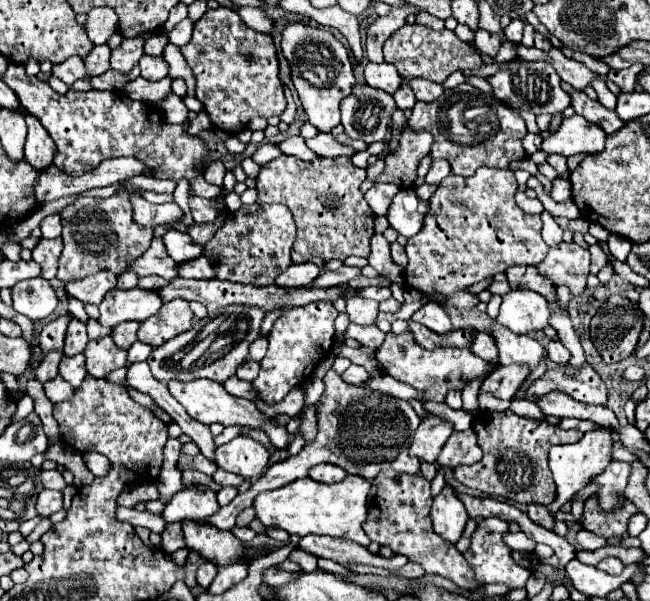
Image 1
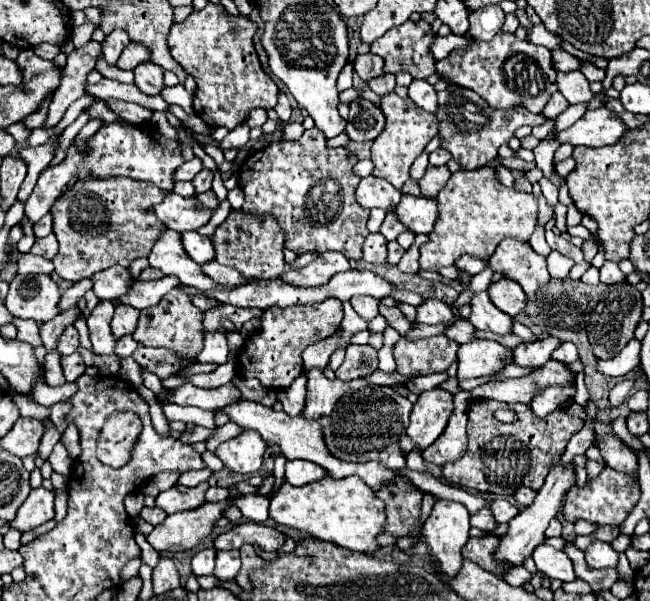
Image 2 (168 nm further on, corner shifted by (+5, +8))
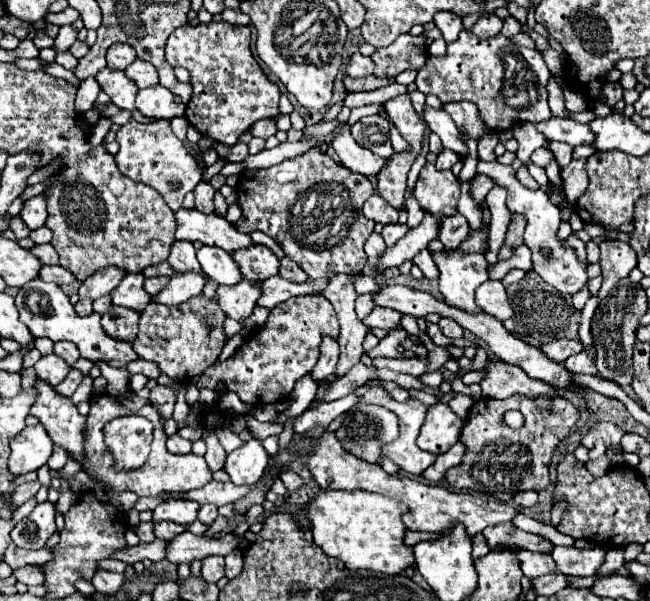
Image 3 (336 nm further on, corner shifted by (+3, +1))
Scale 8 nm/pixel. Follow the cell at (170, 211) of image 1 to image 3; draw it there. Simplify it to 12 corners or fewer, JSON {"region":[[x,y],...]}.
{"region":[[176,211],[176,239],[228,253],[252,245],[214,213]]}

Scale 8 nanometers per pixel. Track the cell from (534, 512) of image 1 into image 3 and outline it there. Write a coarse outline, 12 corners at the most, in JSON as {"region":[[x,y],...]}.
{"region":[[524,491],[514,497],[518,507],[534,507],[538,501],[536,491]]}

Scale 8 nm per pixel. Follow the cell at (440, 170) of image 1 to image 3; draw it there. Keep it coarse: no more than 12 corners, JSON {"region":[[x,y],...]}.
{"region":[[444,149],[436,159],[436,169],[450,169],[458,155]]}

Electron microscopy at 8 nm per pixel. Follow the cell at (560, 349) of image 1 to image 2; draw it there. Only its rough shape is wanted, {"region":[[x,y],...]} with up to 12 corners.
{"region":[[564,342],[552,358],[566,364],[578,360],[578,348]]}

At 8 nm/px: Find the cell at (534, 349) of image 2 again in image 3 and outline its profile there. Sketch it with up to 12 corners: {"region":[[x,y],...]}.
{"region":[[556,339],[540,351],[556,363],[584,349],[582,341]]}

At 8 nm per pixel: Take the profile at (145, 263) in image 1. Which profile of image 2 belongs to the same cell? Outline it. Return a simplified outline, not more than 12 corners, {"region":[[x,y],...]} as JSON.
{"region":[[166,230],[150,266],[184,286],[226,290],[182,250],[182,236]]}

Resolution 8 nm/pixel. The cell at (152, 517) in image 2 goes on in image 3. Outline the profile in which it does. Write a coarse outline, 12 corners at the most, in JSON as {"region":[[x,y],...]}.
{"region":[[170,521],[154,523],[158,539],[172,541],[186,527]]}

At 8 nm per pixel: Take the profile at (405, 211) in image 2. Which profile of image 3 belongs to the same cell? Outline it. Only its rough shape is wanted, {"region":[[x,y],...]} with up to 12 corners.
{"region":[[456,213],[440,217],[438,239],[454,249],[470,233],[468,221]]}

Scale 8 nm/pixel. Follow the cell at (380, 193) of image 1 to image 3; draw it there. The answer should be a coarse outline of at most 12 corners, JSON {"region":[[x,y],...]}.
{"region":[[378,193],[364,203],[364,215],[380,223],[396,223],[398,209]]}

